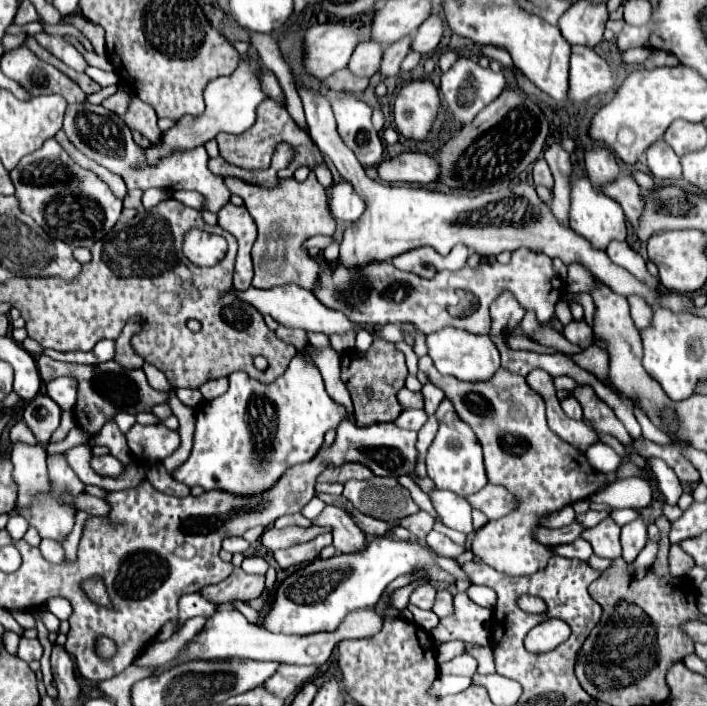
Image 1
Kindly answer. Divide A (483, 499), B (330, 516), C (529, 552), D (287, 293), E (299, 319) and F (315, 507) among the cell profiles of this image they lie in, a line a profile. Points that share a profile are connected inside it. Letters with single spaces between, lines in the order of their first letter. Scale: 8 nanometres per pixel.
A
B
C
D E
F

